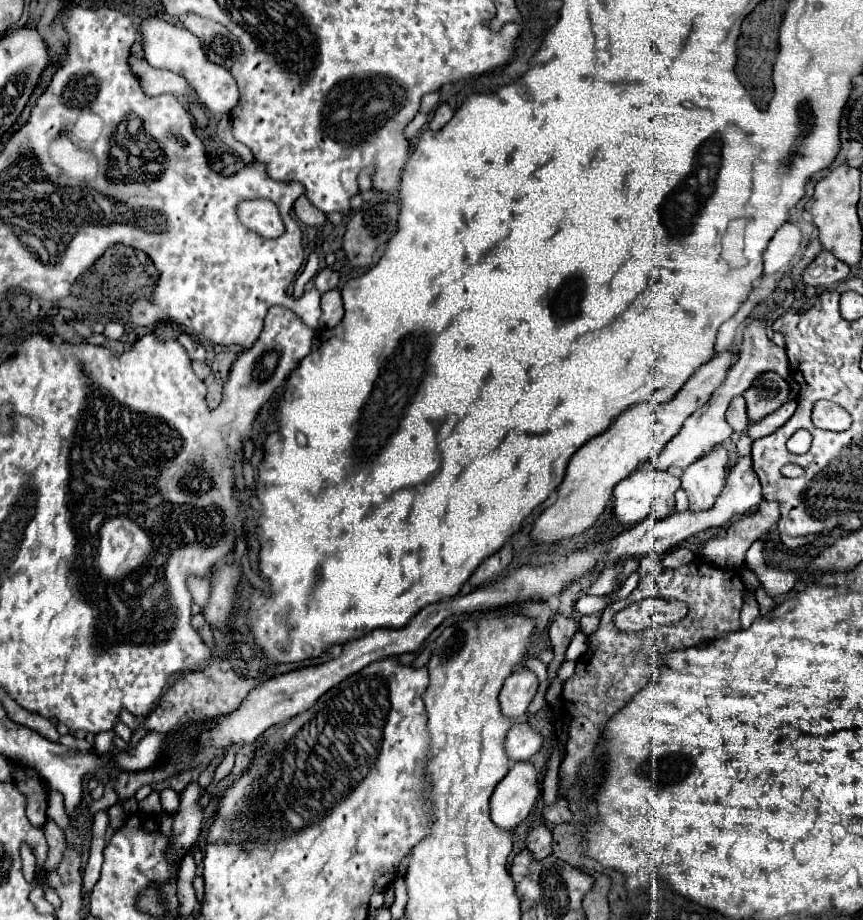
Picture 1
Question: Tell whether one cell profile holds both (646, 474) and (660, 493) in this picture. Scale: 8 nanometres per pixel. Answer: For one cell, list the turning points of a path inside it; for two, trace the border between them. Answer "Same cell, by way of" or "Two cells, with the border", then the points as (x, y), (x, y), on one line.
Same cell, by way of (654, 492)

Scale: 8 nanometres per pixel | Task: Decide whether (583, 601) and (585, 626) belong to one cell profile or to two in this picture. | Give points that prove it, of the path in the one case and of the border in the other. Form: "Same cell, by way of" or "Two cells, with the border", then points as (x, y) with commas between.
Two cells, with the border (578, 616), (597, 614), (598, 612), (603, 611)

